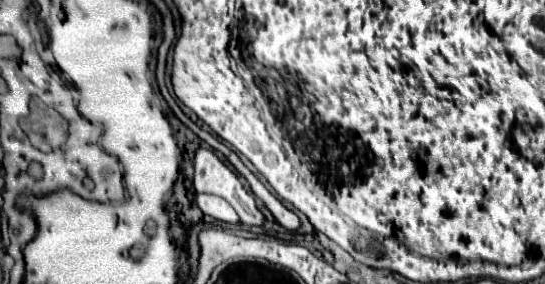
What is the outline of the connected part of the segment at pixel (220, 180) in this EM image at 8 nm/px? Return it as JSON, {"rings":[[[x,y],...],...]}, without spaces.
{"rings":[[[197,149],[195,151],[195,175],[193,175],[193,187],[199,193],[211,193],[217,197],[223,197],[239,215],[243,225],[249,227],[261,227],[263,215],[255,205],[253,195],[249,195],[237,175],[221,163],[221,159],[211,149]]]}

